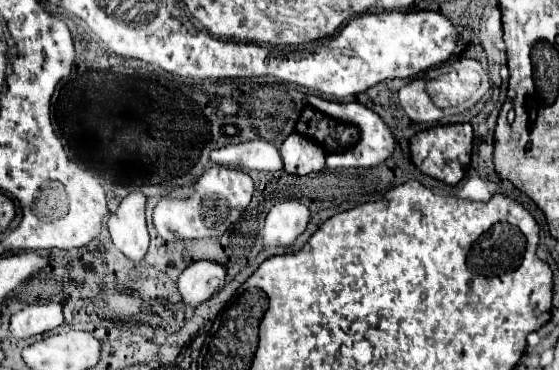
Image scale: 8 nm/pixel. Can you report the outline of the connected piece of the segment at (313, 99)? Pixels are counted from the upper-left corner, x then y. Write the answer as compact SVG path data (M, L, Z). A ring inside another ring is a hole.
M309 96L309 104L317 110L321 110L323 114L329 114L331 118L355 124L361 130L361 138L349 150L345 150L341 154L327 154L329 168L371 168L371 166L385 162L393 154L395 138L393 138L391 128L381 120L379 114L375 114L367 106L363 106L361 102L331 102L331 100L323 100L319 96Z

